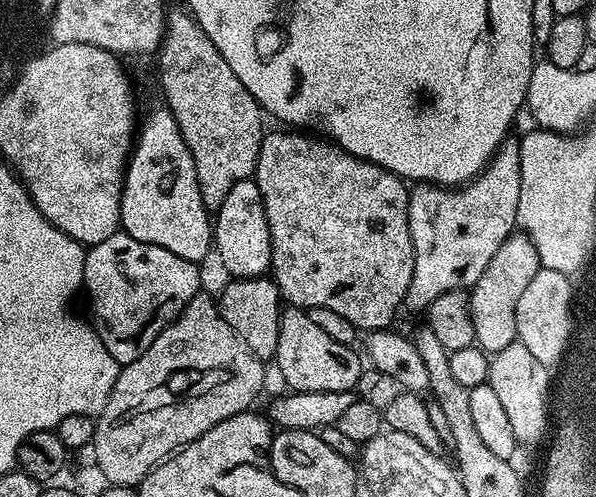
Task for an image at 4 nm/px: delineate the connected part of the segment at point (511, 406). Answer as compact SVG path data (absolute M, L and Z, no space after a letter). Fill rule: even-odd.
M511 342L502 352L491 355L488 364L488 381L490 388L498 395L502 409L510 420L510 428L514 428L517 443L532 446L535 442L543 443L550 430L550 378L549 367L544 366L519 342Z

